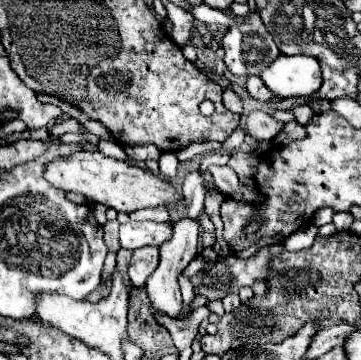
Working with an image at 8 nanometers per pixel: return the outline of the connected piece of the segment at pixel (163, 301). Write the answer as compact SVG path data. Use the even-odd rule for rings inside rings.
M179 220L173 226L173 238L169 242L165 242L161 248L161 260L157 270L149 276L145 288L151 300L151 306L155 312L165 314L169 318L181 318L181 308L183 308L183 300L181 300L181 292L179 292L179 284L177 284L177 276L187 268L187 264L197 256L197 222L195 220Z

